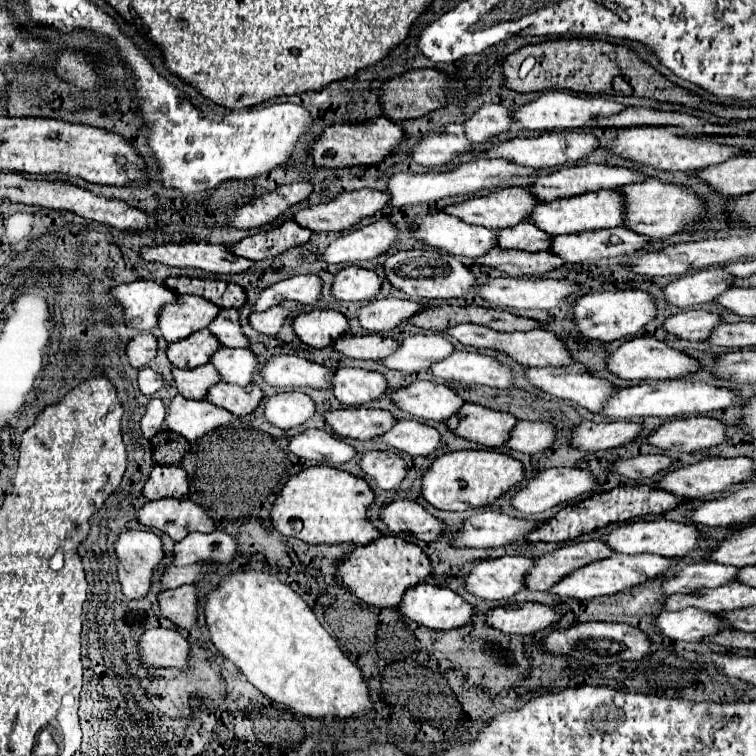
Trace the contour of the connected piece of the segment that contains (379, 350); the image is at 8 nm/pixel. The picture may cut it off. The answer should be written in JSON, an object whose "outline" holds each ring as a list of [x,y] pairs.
{"outline":[[[345,334],[341,340],[337,340],[335,348],[351,358],[381,360],[383,356],[391,356],[397,350],[397,344],[399,340],[385,334],[367,334],[367,336]]]}

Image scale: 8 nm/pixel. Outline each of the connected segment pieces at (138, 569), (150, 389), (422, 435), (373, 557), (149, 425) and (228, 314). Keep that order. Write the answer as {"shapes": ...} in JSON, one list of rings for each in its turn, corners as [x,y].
{"shapes":[[[[127,530],[127,532],[121,532],[115,552],[119,558],[117,568],[119,568],[119,582],[123,586],[123,594],[127,598],[145,598],[151,584],[153,584],[153,576],[155,576],[157,566],[165,560],[161,538],[153,532],[147,532],[147,530]]],[[[141,368],[139,370],[139,390],[145,396],[153,396],[157,390],[163,388],[163,376],[151,368]]],[[[399,420],[389,432],[377,438],[395,450],[407,452],[411,456],[431,456],[443,446],[443,438],[437,428],[419,424],[417,420]]],[[[381,536],[379,540],[367,546],[359,546],[343,560],[341,568],[337,570],[337,578],[341,578],[343,586],[349,592],[353,592],[363,602],[379,608],[397,608],[397,604],[401,604],[401,596],[405,596],[405,588],[411,588],[419,582],[427,582],[429,576],[429,556],[417,544],[397,536]]],[[[153,398],[149,404],[147,404],[147,412],[141,420],[141,428],[143,428],[143,434],[147,438],[153,438],[161,426],[163,426],[163,420],[165,420],[165,404],[159,400],[159,398]]],[[[225,308],[219,316],[209,324],[209,330],[219,338],[223,346],[229,348],[249,348],[249,338],[241,332],[239,312],[233,308]]]]}

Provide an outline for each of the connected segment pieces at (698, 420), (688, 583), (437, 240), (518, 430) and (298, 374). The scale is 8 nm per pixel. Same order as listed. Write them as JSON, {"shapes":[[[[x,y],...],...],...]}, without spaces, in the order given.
{"shapes":[[[[691,416],[663,424],[649,436],[649,442],[663,450],[697,452],[723,444],[723,440],[727,440],[727,430],[729,426],[721,420],[709,416]]],[[[705,562],[705,564],[689,564],[679,574],[667,578],[663,582],[665,594],[675,594],[683,588],[691,592],[699,592],[703,588],[717,588],[723,584],[737,582],[737,566],[725,566],[717,562]]],[[[445,212],[417,218],[415,224],[419,226],[415,238],[425,242],[427,246],[441,248],[455,256],[469,256],[477,260],[485,256],[485,252],[497,248],[497,230],[465,224],[463,220],[457,220],[455,216],[449,216]]],[[[519,422],[513,432],[509,442],[505,444],[505,448],[523,452],[523,454],[537,454],[537,452],[545,452],[555,444],[555,434],[557,428],[551,422]]],[[[275,356],[267,360],[261,368],[261,376],[271,386],[291,386],[291,388],[319,388],[331,390],[333,388],[333,372],[335,368],[299,358],[299,356]]]]}

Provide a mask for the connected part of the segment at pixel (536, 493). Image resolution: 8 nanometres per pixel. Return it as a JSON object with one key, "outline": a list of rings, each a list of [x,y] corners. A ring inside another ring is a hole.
{"outline":[[[549,468],[539,472],[525,488],[521,488],[513,498],[511,504],[521,510],[525,516],[539,514],[545,510],[551,510],[559,502],[573,502],[575,498],[585,498],[593,494],[593,488],[599,484],[599,480],[589,472],[581,468]]]}

